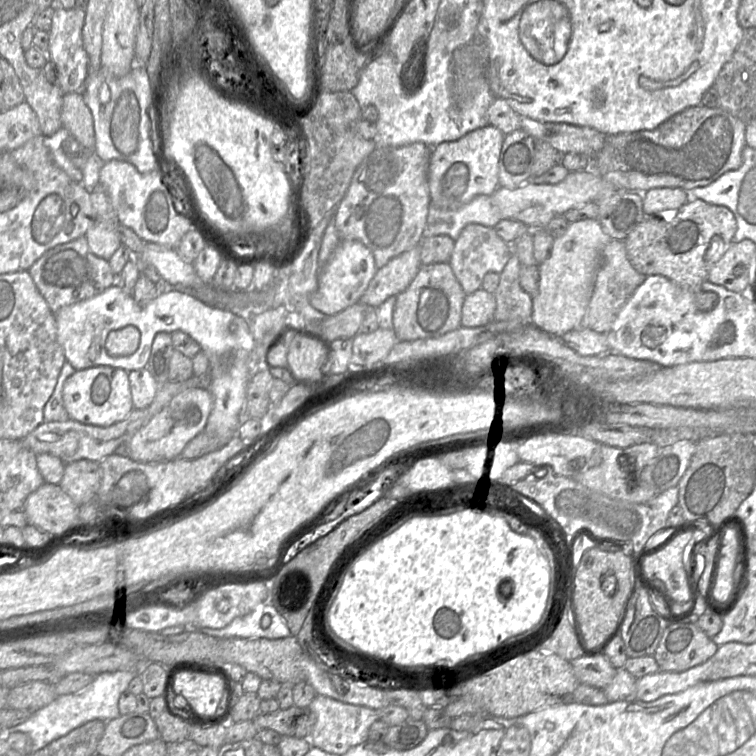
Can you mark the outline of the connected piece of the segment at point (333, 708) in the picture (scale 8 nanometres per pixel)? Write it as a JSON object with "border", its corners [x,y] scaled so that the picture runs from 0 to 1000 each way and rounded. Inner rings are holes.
{"border":[[[418,919],[407,935],[417,944],[417,958],[409,975],[411,985],[439,997],[455,997],[485,980],[489,960],[501,951],[499,939],[493,937],[456,930],[430,919]]]}

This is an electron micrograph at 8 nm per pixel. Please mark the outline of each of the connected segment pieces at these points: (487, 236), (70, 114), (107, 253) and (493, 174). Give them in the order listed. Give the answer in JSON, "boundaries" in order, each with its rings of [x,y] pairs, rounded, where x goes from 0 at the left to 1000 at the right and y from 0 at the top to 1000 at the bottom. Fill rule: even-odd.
{"boundaries":[[[[619,296],[602,317],[601,329],[593,348],[614,386],[622,389],[636,381],[639,368],[644,361],[661,361],[676,336],[676,324],[661,315],[652,302],[635,296]]],[[[107,122],[85,123],[81,142],[82,168],[116,198],[124,198],[123,155]]],[[[130,245],[119,255],[128,291],[112,308],[119,332],[128,340],[144,345],[160,324],[156,310],[157,294],[149,280],[144,261]]],[[[651,165],[623,173],[602,187],[571,196],[566,218],[570,270],[585,276],[604,276],[632,258],[649,259],[660,247],[660,208],[668,179]]]]}

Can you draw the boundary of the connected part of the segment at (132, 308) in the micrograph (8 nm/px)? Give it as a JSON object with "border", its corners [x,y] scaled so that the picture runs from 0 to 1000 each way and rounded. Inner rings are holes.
{"border":[[[148,377],[115,397],[82,406],[71,418],[75,450],[83,460],[87,478],[101,489],[146,484],[171,493],[189,488],[197,476],[204,446],[209,440],[226,442],[233,437],[245,439],[265,456],[278,483],[276,517],[282,526],[282,538],[270,570],[274,574],[313,575],[313,567],[323,554],[323,533],[331,503],[328,475],[337,458],[328,422],[308,417],[306,411],[276,405],[233,384],[222,384],[192,405],[185,405],[175,389],[167,388],[156,377]],[[167,431],[180,433],[185,439],[181,463],[167,472],[146,470],[139,460],[143,442]]]}

